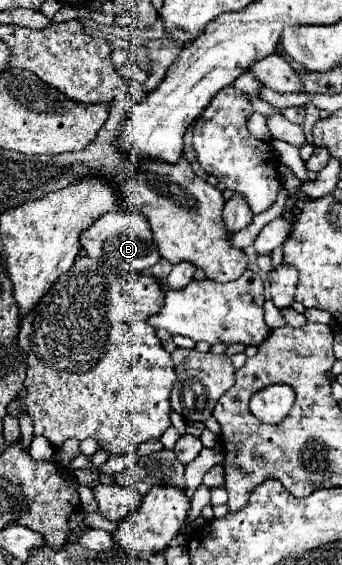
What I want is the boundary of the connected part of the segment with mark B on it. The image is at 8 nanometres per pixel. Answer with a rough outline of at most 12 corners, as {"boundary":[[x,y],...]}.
{"boundary":[[142,214],[96,218],[80,246],[126,272],[160,260]]}

